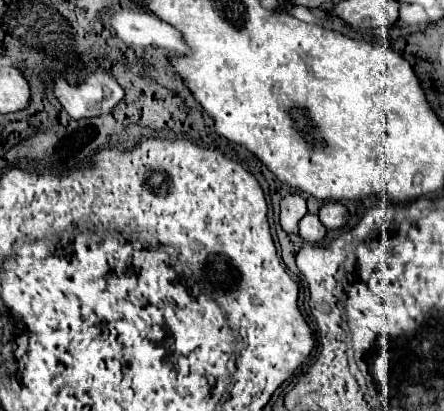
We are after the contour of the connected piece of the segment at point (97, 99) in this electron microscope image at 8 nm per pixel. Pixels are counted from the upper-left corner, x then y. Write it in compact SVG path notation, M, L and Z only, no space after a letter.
M95 71L79 87L55 79L55 97L73 119L91 119L111 113L123 99L125 91L105 71Z

